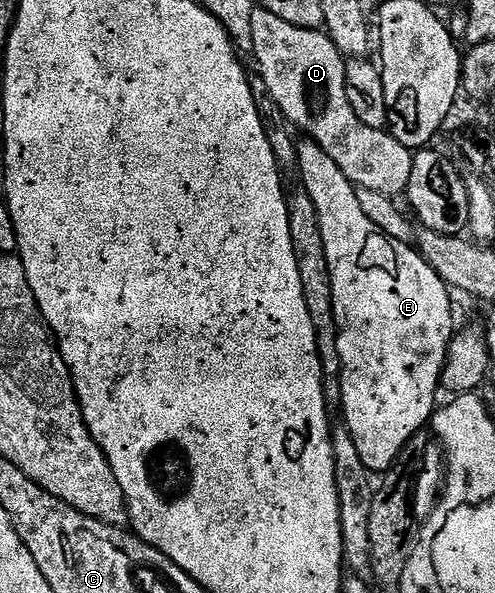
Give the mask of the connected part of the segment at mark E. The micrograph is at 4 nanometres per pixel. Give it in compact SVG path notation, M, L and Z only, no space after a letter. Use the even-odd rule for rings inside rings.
M313 140L298 143L297 174L303 177L306 197L314 204L319 216L327 271L331 273L333 284L333 312L339 329L337 377L339 394L343 397L341 418L352 434L365 468L370 472L386 472L398 462L408 440L430 423L437 409L435 393L441 390L443 365L456 329L455 318L451 315L452 295L447 283L433 272L414 245L395 241L365 216L359 190L351 185L345 172L341 172L323 146Z

